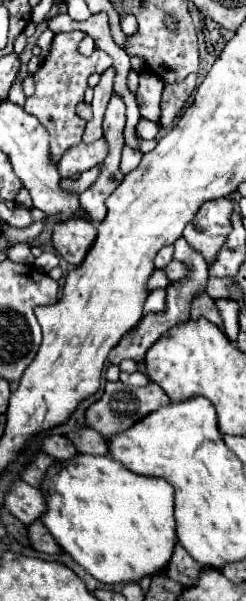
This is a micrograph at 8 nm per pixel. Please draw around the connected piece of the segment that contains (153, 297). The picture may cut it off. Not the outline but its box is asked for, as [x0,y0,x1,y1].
[143,289,166,315]

